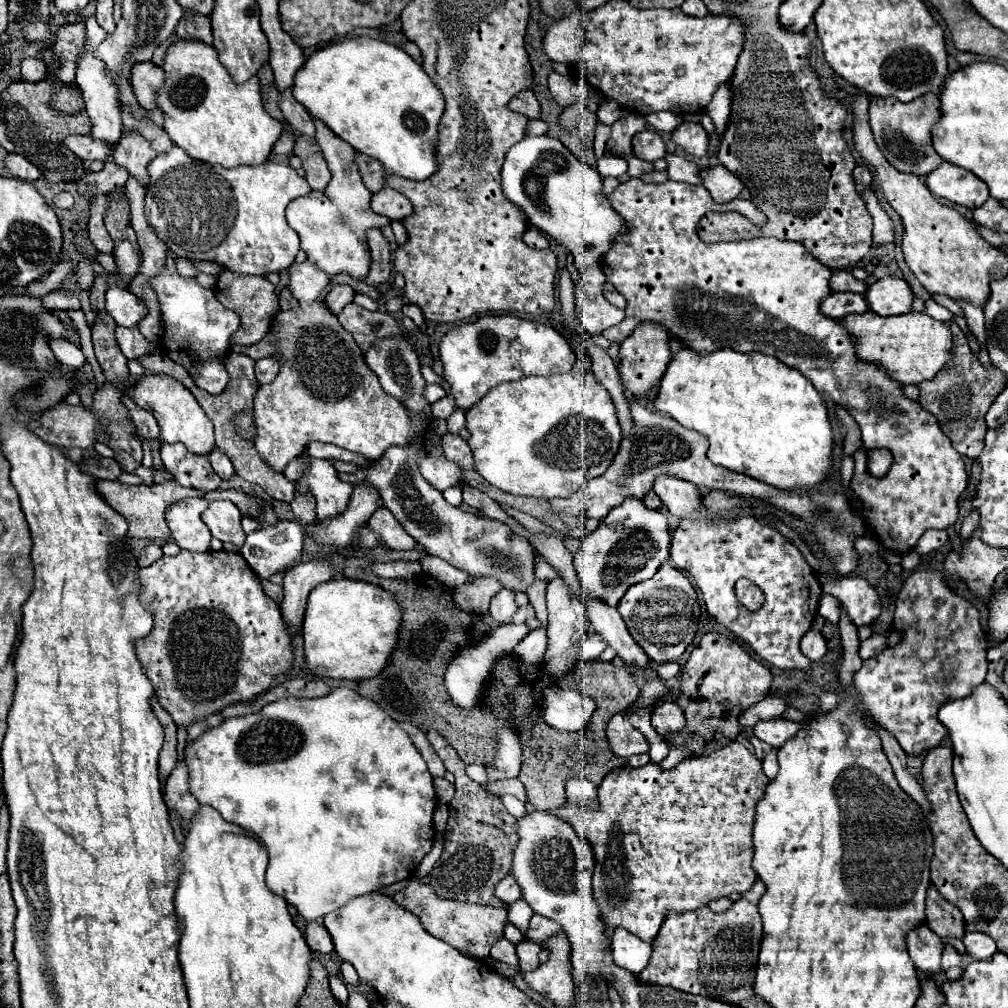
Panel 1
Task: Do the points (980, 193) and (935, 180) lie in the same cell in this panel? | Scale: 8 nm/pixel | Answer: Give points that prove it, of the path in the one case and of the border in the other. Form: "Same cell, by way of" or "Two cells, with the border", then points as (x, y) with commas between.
Same cell, by way of (973, 183)

